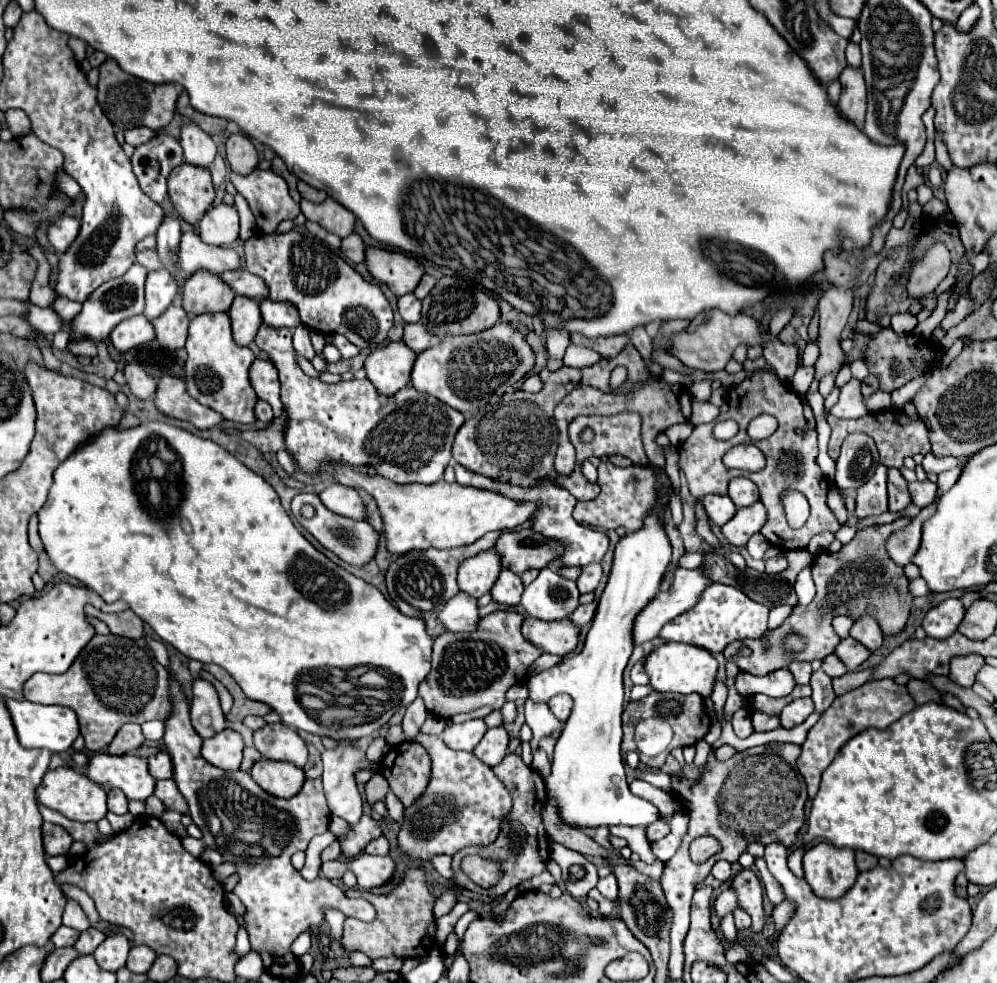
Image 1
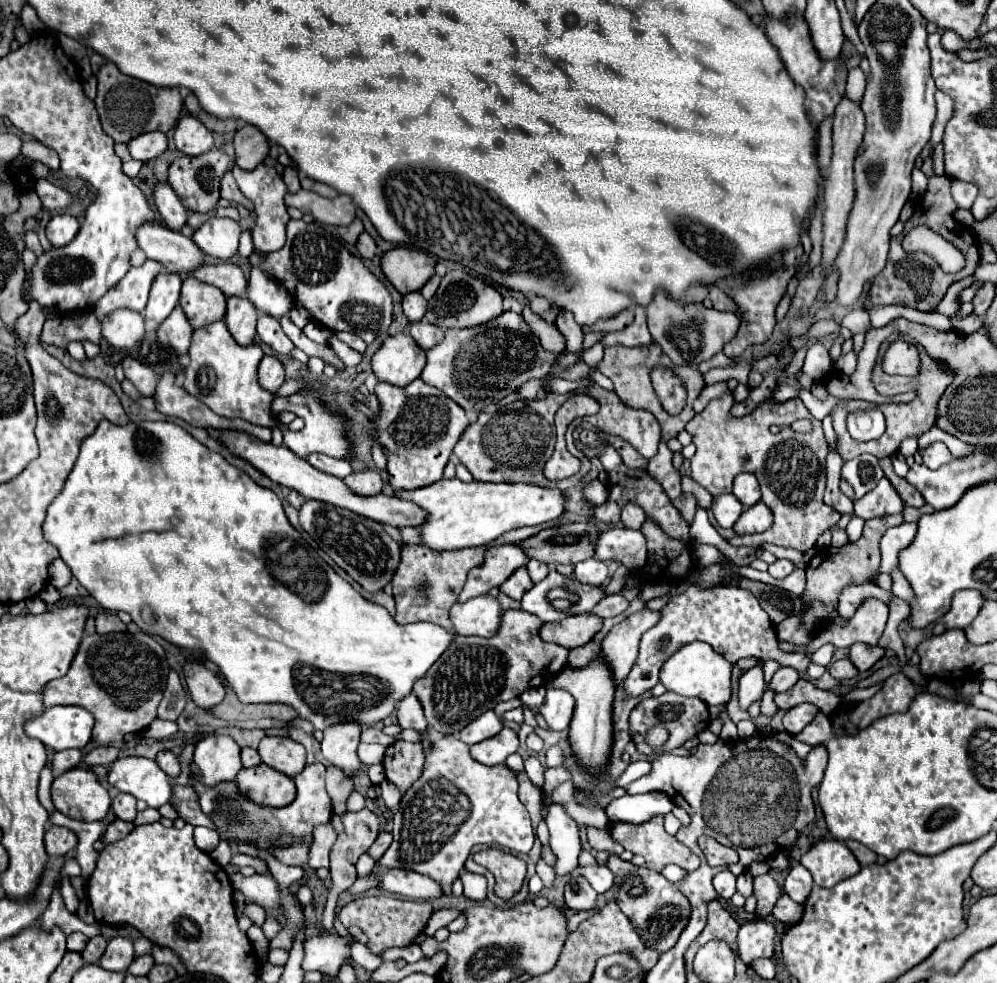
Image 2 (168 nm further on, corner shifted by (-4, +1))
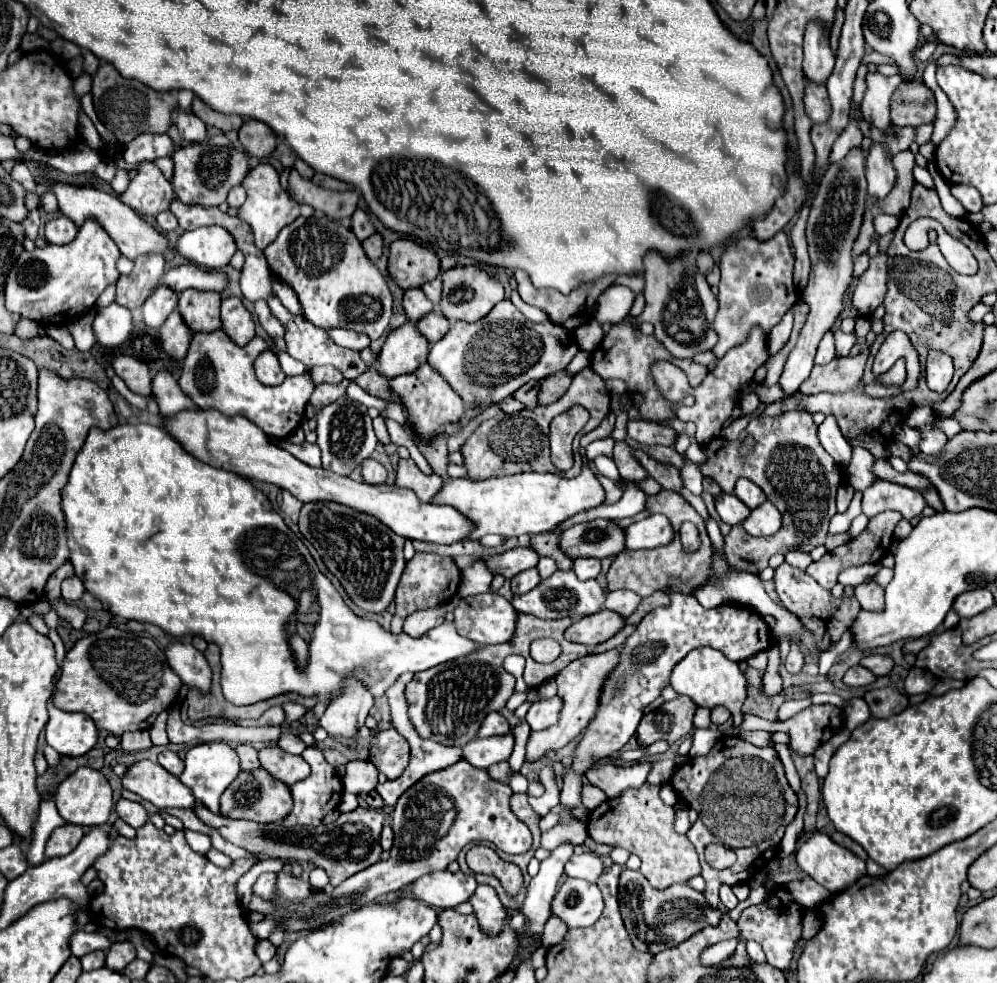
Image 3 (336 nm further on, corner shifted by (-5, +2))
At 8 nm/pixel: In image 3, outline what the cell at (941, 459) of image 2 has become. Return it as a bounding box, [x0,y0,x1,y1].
[919,424,947,454]

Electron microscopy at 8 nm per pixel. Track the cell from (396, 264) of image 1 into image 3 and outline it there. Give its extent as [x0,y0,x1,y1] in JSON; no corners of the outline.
[389,238,439,290]

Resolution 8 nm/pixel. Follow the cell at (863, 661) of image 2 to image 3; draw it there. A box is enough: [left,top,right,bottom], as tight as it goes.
[861,654,893,676]

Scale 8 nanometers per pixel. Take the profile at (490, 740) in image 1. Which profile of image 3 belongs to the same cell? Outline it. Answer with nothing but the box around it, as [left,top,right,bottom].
[463,736,513,768]

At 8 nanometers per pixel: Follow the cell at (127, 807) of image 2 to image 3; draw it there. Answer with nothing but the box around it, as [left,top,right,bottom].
[115,800,149,828]

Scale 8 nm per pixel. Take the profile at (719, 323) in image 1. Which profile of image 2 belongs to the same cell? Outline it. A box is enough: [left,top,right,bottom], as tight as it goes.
[646,291,740,365]

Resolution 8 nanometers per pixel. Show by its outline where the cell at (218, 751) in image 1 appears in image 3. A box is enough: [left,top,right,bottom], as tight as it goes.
[179,742,239,812]

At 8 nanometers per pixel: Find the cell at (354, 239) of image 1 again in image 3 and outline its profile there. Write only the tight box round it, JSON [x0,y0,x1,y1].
[363,234,383,262]

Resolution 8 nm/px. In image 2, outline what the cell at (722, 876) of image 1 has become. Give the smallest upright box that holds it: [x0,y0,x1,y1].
[714,869,736,899]

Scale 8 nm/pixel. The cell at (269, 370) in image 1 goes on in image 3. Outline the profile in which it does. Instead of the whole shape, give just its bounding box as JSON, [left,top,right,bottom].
[255,350,285,386]

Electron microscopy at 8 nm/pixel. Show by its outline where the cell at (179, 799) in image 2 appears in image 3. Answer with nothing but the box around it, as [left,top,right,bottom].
[195,804,383,886]

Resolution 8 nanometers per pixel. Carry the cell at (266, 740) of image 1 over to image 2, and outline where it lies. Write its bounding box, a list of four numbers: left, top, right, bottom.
[258,735,306,777]

